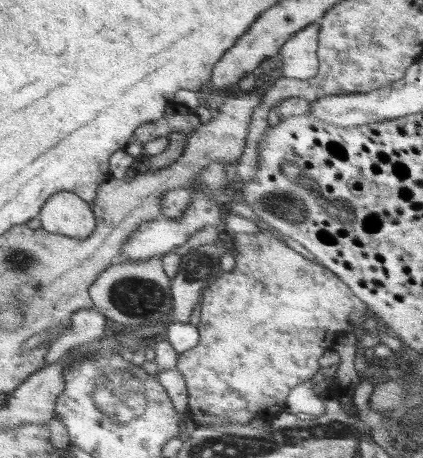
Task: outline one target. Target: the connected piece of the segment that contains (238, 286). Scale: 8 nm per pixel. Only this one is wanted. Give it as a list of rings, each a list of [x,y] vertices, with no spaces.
[[[233,233],[229,249],[235,259],[235,267],[229,272],[221,272],[217,279],[209,286],[209,291],[205,291],[204,298],[201,300],[200,322],[196,326],[200,336],[199,341],[188,350],[185,350],[178,357],[176,368],[181,372],[186,383],[188,393],[188,409],[186,415],[194,419],[198,426],[220,425],[220,423],[249,423],[251,420],[259,418],[271,421],[279,413],[283,412],[285,407],[285,397],[293,387],[297,387],[301,381],[307,381],[319,369],[319,358],[322,354],[333,349],[331,341],[338,339],[338,336],[347,332],[355,332],[355,327],[360,327],[365,323],[365,313],[368,311],[368,305],[352,291],[341,278],[337,277],[329,268],[317,263],[316,260],[309,260],[302,254],[293,250],[287,244],[279,242],[274,236],[269,234],[248,234]]]

